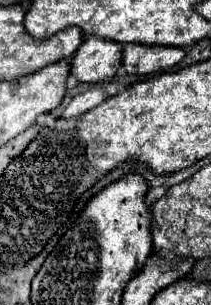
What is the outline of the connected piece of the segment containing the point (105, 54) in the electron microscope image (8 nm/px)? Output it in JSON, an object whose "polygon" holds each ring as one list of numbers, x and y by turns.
{"polygon":[[86,37,72,57,72,75,82,83,112,81,120,73,122,45,116,41,100,41]]}

